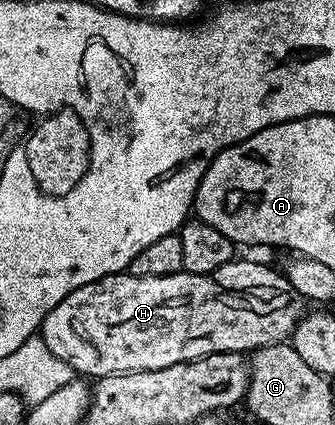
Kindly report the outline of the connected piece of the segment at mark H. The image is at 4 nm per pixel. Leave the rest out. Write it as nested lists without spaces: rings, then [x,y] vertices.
[[[234,258],[222,268],[210,272],[207,276],[191,274],[182,270],[170,276],[133,277],[129,275],[128,271],[123,271],[115,273],[114,276],[99,278],[95,282],[91,282],[87,286],[79,286],[79,290],[67,294],[67,298],[63,298],[63,302],[59,302],[59,306],[55,306],[55,310],[51,310],[51,314],[47,314],[47,318],[41,323],[39,335],[42,340],[47,342],[47,348],[51,350],[51,354],[55,354],[55,358],[63,358],[63,362],[67,362],[67,366],[71,366],[74,373],[80,374],[85,378],[90,378],[89,376],[100,378],[103,376],[114,376],[115,374],[127,374],[128,372],[142,372],[143,370],[163,370],[167,366],[175,366],[179,362],[202,360],[204,356],[210,356],[216,352],[249,354],[252,353],[254,348],[262,348],[268,344],[279,344],[288,341],[293,335],[294,327],[300,322],[306,311],[306,299],[293,288],[288,278],[278,269],[276,272],[275,269],[268,268],[265,264],[256,264],[253,260]]]

